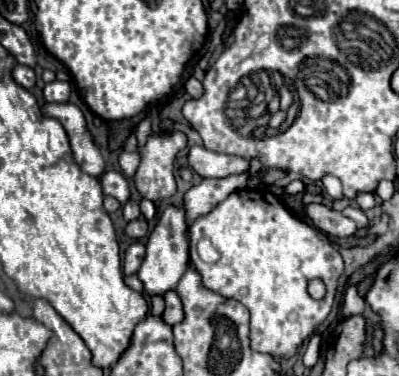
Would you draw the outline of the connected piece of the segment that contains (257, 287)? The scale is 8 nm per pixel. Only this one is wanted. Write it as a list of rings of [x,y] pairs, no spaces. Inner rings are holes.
[[[240,189],[228,195],[214,211],[194,221],[190,227],[190,259],[202,275],[204,287],[224,297],[236,299],[250,309],[250,341],[252,349],[274,357],[292,357],[298,347],[314,333],[328,317],[336,293],[338,277],[344,271],[340,253],[330,245],[328,237],[288,213],[288,209],[266,189]],[[320,279],[326,285],[326,295],[314,299],[308,293],[308,283]]]

